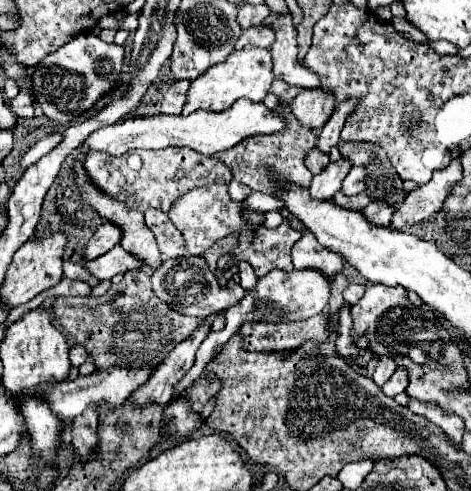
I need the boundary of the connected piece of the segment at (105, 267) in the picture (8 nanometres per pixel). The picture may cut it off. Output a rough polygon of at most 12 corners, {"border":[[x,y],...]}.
{"border":[[115,246],[85,262],[99,280],[143,268],[143,260]]}

